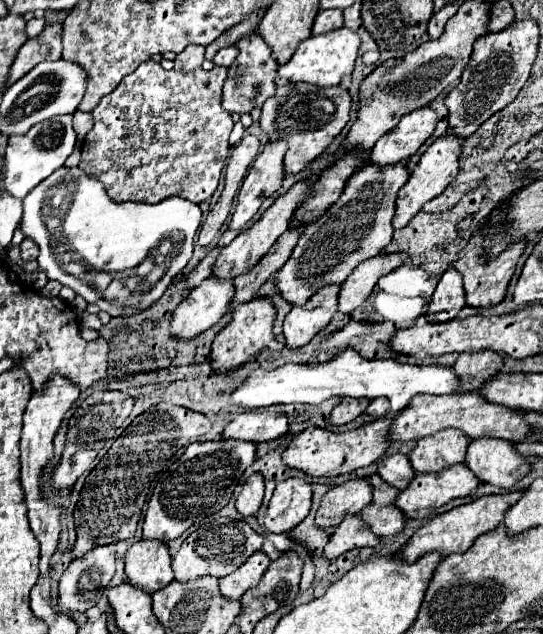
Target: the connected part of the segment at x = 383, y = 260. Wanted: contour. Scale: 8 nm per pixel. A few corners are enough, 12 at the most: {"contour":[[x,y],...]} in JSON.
{"contour":[[407,253],[363,261],[339,291],[339,311],[351,313],[379,277],[407,261]]}

